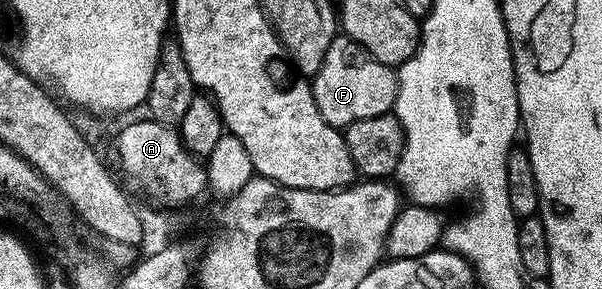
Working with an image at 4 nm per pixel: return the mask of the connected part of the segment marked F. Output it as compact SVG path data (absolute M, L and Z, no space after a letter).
M336 36L324 56L324 64L312 75L316 108L328 124L339 128L351 126L356 120L368 116L389 114L398 95L398 75L395 67L385 66L360 44L345 36Z

